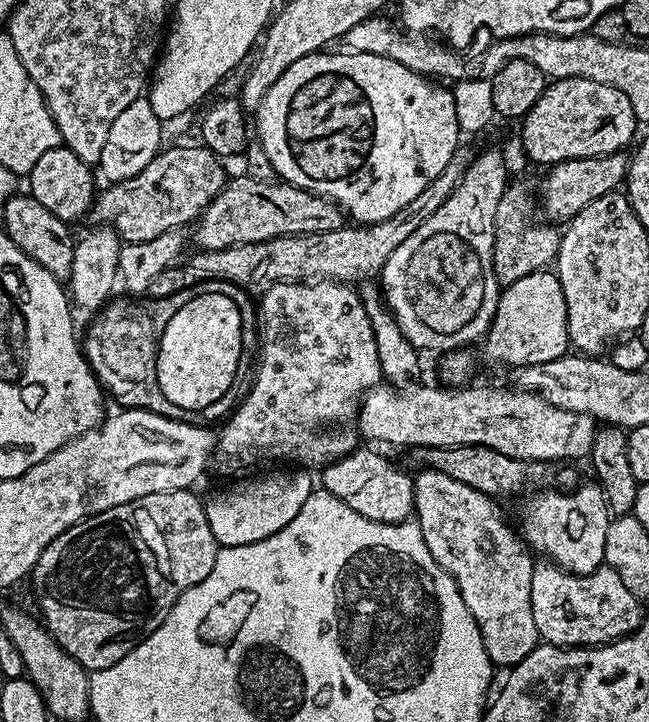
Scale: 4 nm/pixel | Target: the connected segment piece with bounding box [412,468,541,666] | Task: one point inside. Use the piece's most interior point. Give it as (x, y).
(492, 566)

